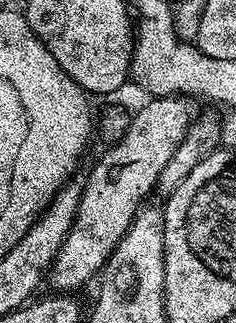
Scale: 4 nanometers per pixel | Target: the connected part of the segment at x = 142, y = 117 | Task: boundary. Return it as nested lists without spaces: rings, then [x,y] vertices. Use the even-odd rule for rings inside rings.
[[[155,95],[148,105],[134,110],[129,127],[121,140],[104,148],[103,158],[92,167],[83,181],[81,203],[67,238],[61,243],[49,272],[52,290],[67,295],[79,291],[91,276],[98,274],[111,252],[127,234],[136,213],[144,208],[147,196],[158,186],[165,163],[175,154],[193,120],[192,102],[183,95]]]

